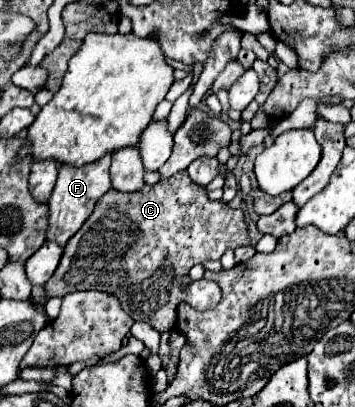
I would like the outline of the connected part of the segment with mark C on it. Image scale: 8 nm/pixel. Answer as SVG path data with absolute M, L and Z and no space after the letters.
M177 172L173 178L161 178L153 186L143 186L137 192L117 192L109 190L95 204L93 214L81 226L81 232L69 240L65 246L63 258L51 276L49 284L45 284L49 296L65 296L75 290L99 290L111 296L117 296L123 310L133 318L151 324L153 328L171 330L177 320L177 306L181 302L191 304L197 310L213 308L217 300L221 300L221 290L211 280L191 282L187 290L181 290L179 280L185 276L195 264L203 264L205 260L219 260L227 248L239 248L249 244L247 224L241 210L229 208L221 200L209 200L205 188L193 184L187 172Z

